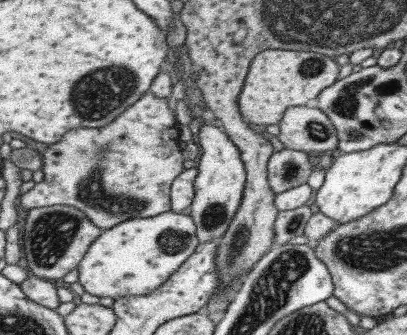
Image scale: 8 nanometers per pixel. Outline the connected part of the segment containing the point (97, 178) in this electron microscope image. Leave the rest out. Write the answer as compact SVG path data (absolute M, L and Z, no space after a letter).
M147 91L104 127L67 130L59 142L47 145L41 155L43 178L27 192L18 195L17 209L29 211L52 205L67 206L81 210L93 226L102 230L123 221L150 218L168 212L172 180L184 171L178 135L178 122L169 112L165 99L157 98Z

